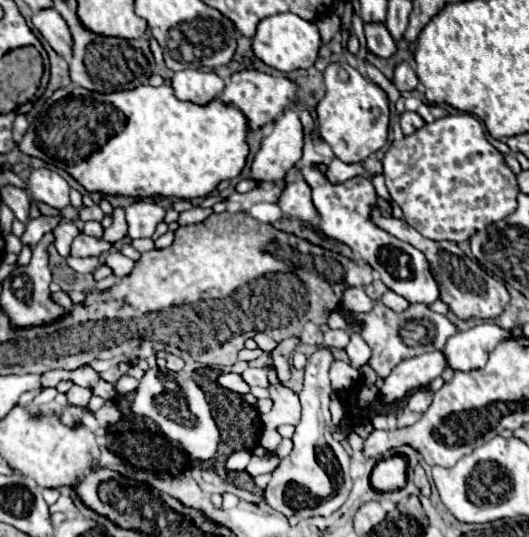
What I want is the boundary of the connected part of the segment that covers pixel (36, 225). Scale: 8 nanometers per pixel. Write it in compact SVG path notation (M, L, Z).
M40 215L38 219L32 219L30 223L26 223L26 233L20 237L24 245L36 245L44 233L52 231L58 223L62 221L62 217L44 217Z

